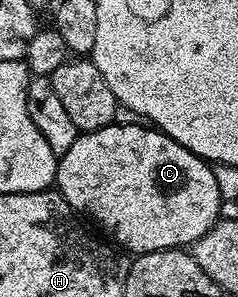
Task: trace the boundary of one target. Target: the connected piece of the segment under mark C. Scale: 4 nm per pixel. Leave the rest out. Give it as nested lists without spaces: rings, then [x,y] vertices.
[[[112,123],[106,125],[104,129],[98,129],[92,133],[80,133],[79,137],[73,143],[73,147],[69,147],[69,151],[65,151],[58,158],[55,171],[55,185],[57,186],[57,192],[70,203],[71,208],[75,210],[76,214],[84,215],[83,213],[88,213],[105,232],[112,233],[112,235],[115,236],[116,242],[114,241],[114,244],[116,246],[124,245],[125,248],[132,249],[132,254],[135,255],[140,253],[152,253],[158,249],[189,247],[193,245],[194,241],[199,239],[201,235],[205,235],[205,231],[212,229],[216,221],[220,220],[221,217],[221,213],[219,213],[221,198],[214,168],[193,151],[181,147],[181,143],[177,143],[172,137],[166,137],[166,135],[159,132],[158,129],[148,127],[143,123],[137,125],[116,125]]]

